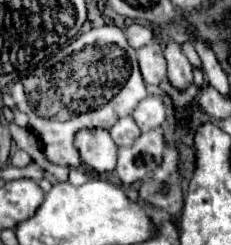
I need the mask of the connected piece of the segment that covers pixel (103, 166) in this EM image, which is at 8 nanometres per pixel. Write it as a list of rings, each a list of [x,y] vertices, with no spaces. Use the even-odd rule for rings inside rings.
[[[80,130],[80,134],[76,136],[76,148],[80,150],[84,162],[98,174],[114,172],[118,146],[112,142],[106,130]]]

